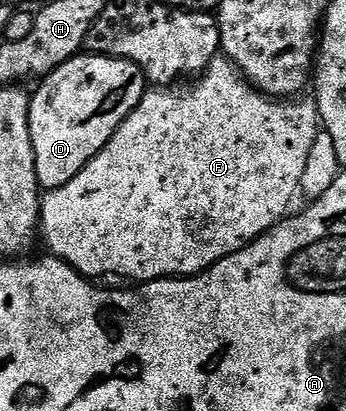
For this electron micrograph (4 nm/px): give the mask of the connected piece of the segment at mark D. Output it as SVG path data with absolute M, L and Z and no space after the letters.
M76 55L38 82L39 90L31 93L29 139L33 139L33 159L37 163L40 190L56 189L73 179L109 143L121 123L141 103L149 82L132 61L116 57Z

